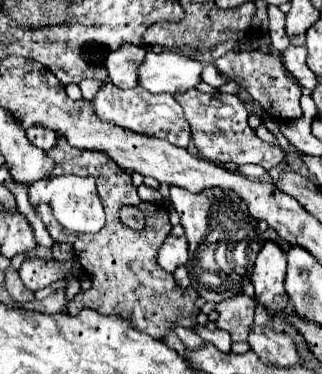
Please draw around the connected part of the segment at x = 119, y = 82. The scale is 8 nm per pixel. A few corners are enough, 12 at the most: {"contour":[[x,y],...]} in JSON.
{"contour":[[124,44],[106,58],[108,78],[118,88],[136,86],[146,50]]}

